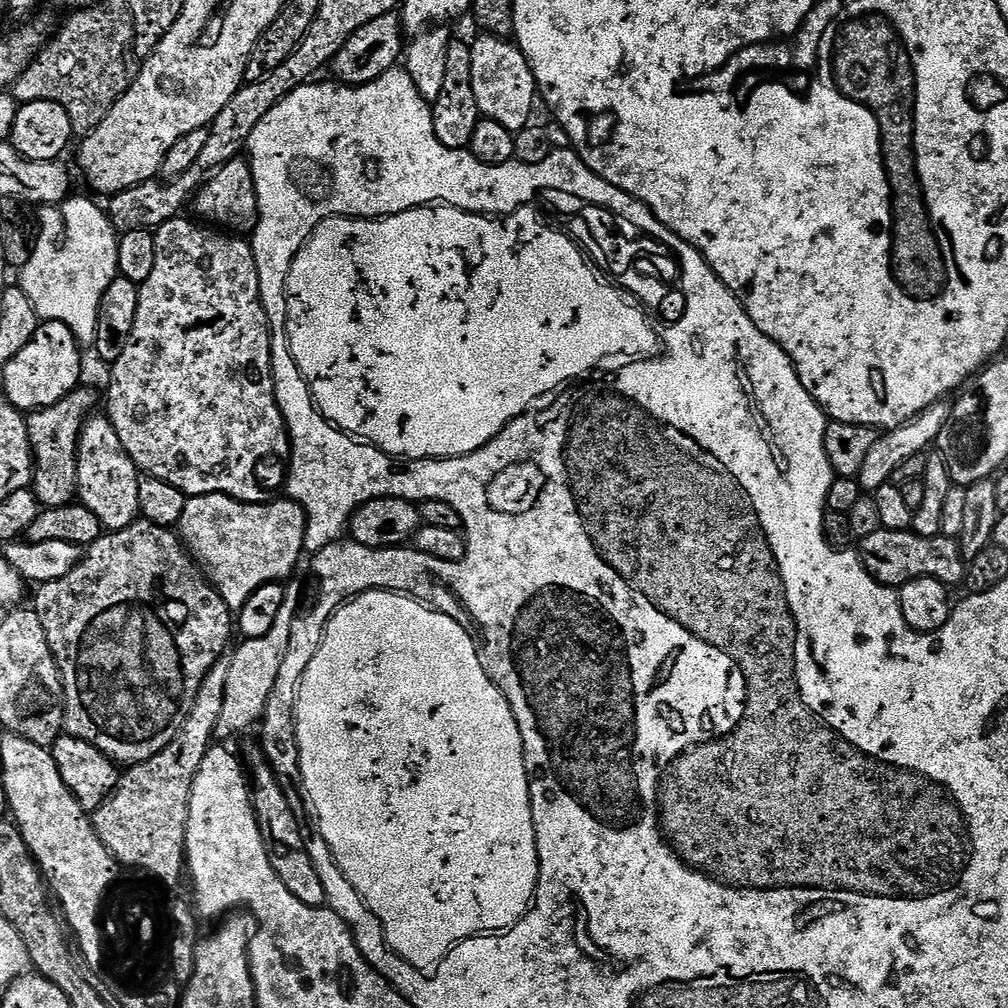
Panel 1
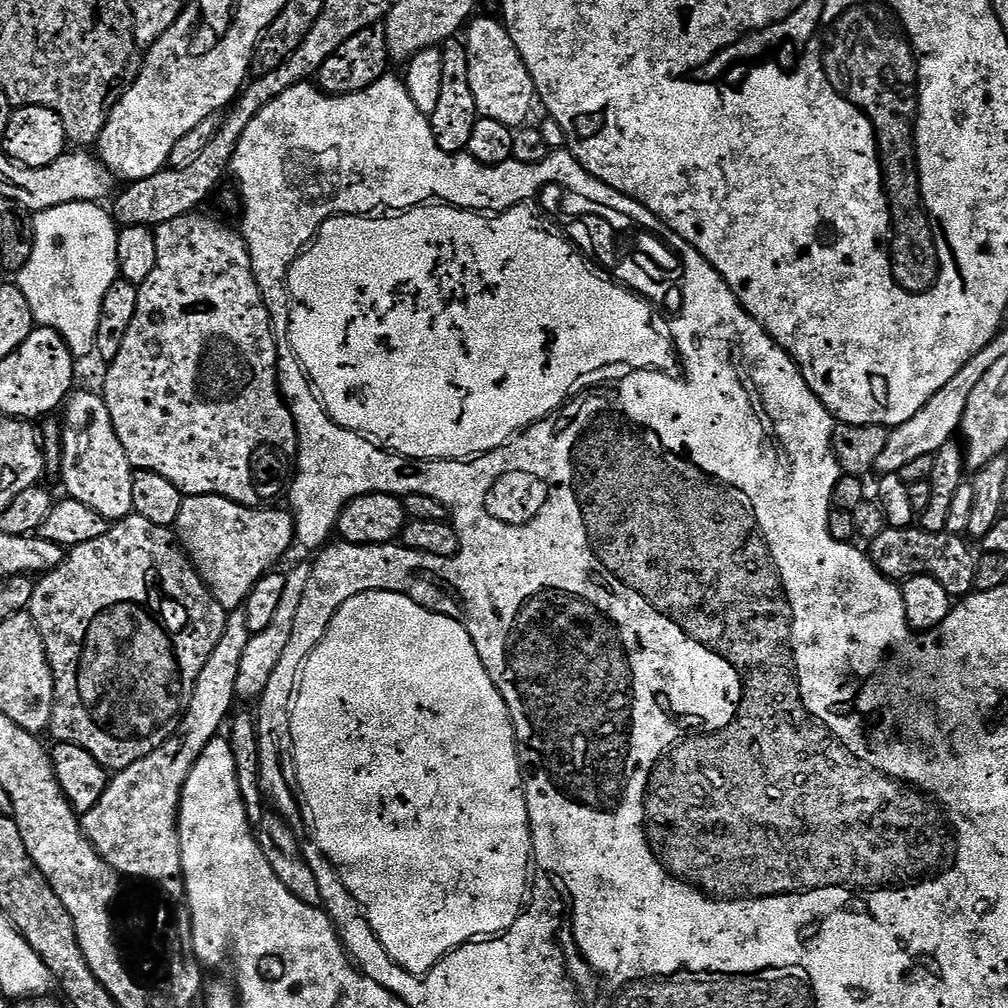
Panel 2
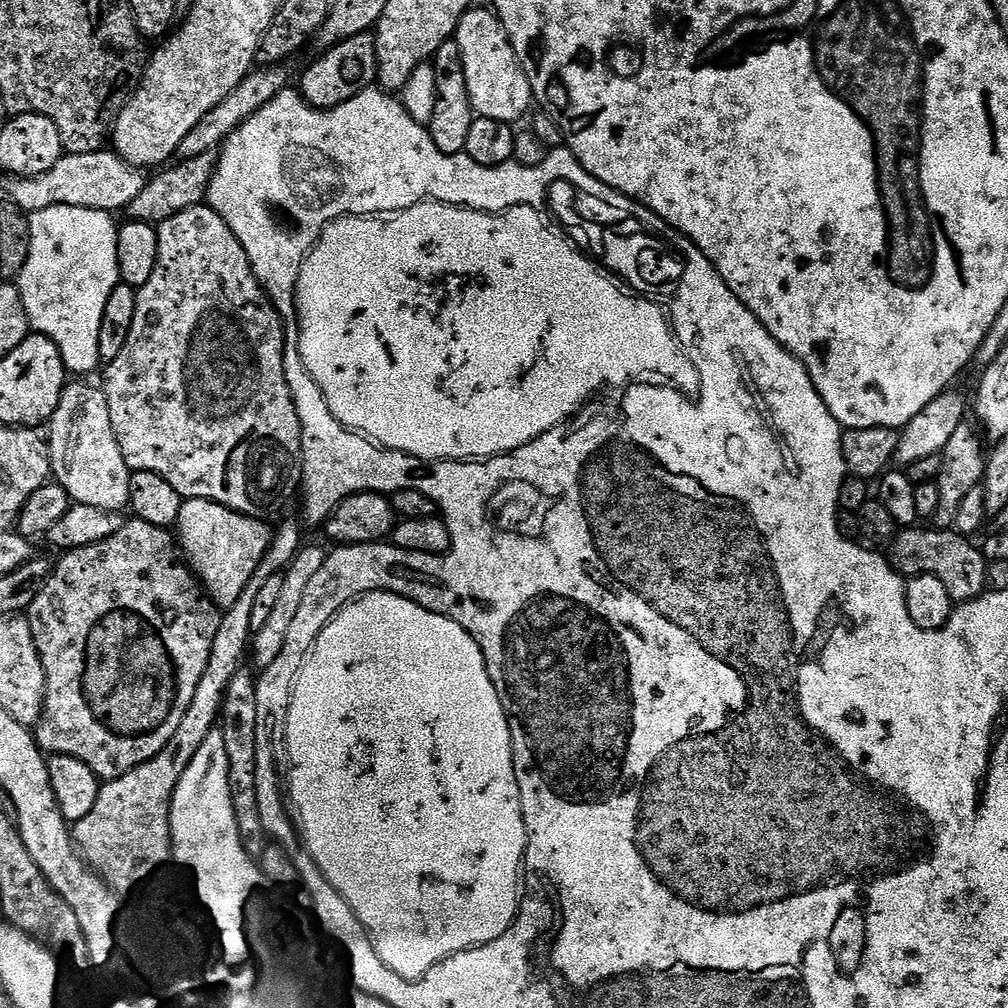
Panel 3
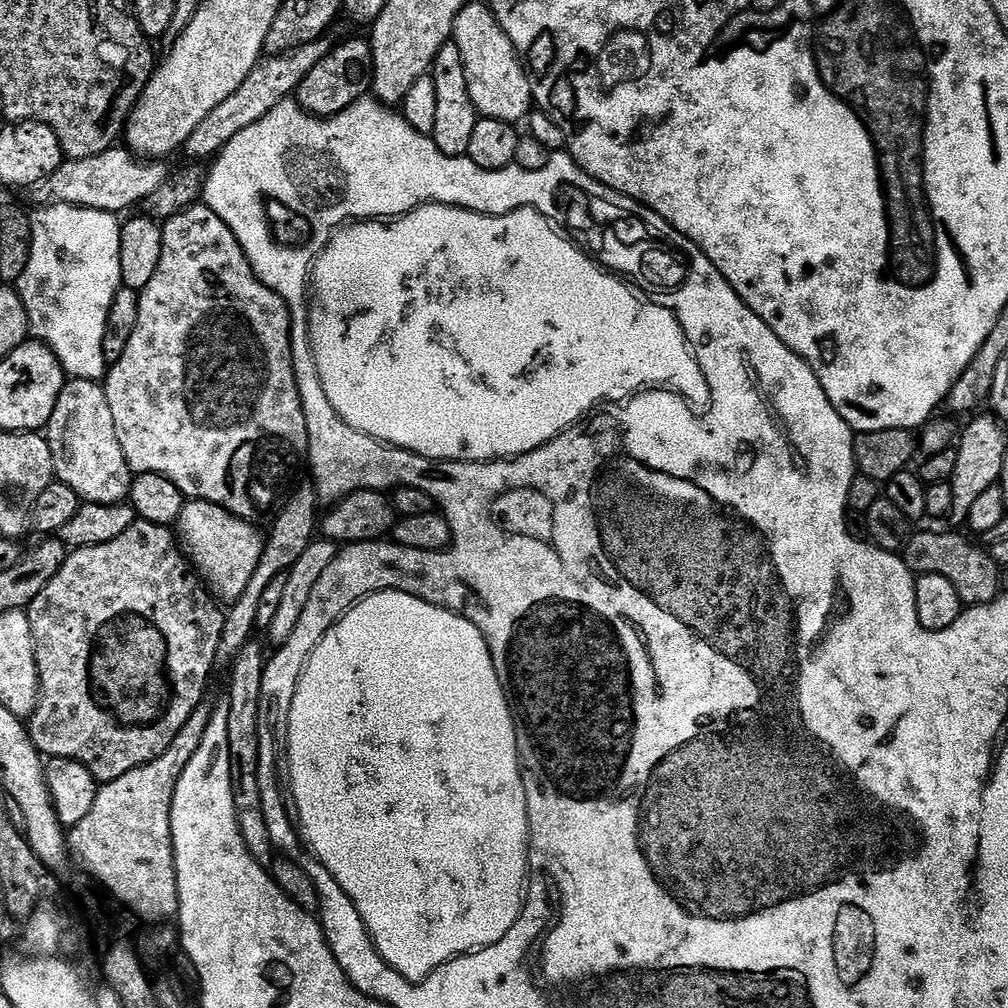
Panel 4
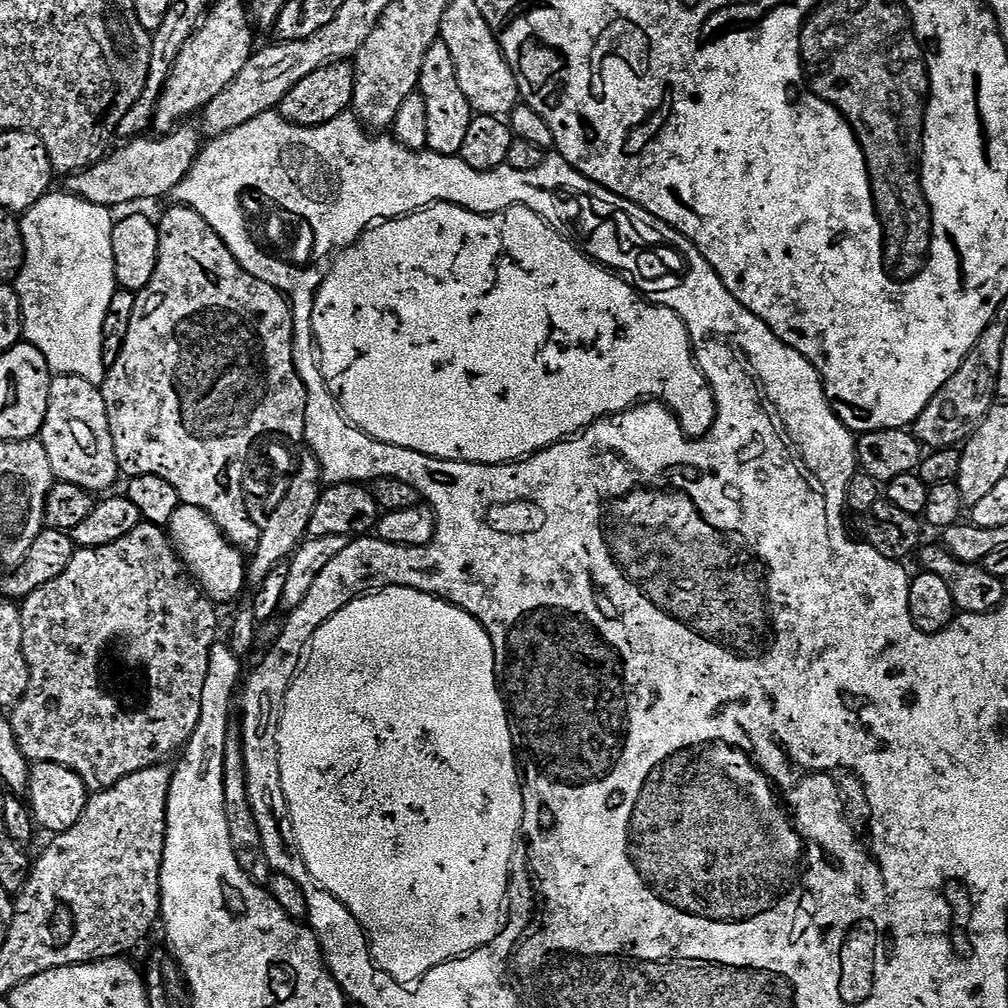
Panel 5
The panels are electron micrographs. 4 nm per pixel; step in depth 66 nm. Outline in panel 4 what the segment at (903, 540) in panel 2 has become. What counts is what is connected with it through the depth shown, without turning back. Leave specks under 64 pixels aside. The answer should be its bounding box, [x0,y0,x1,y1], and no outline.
[902,532,1001,605]

